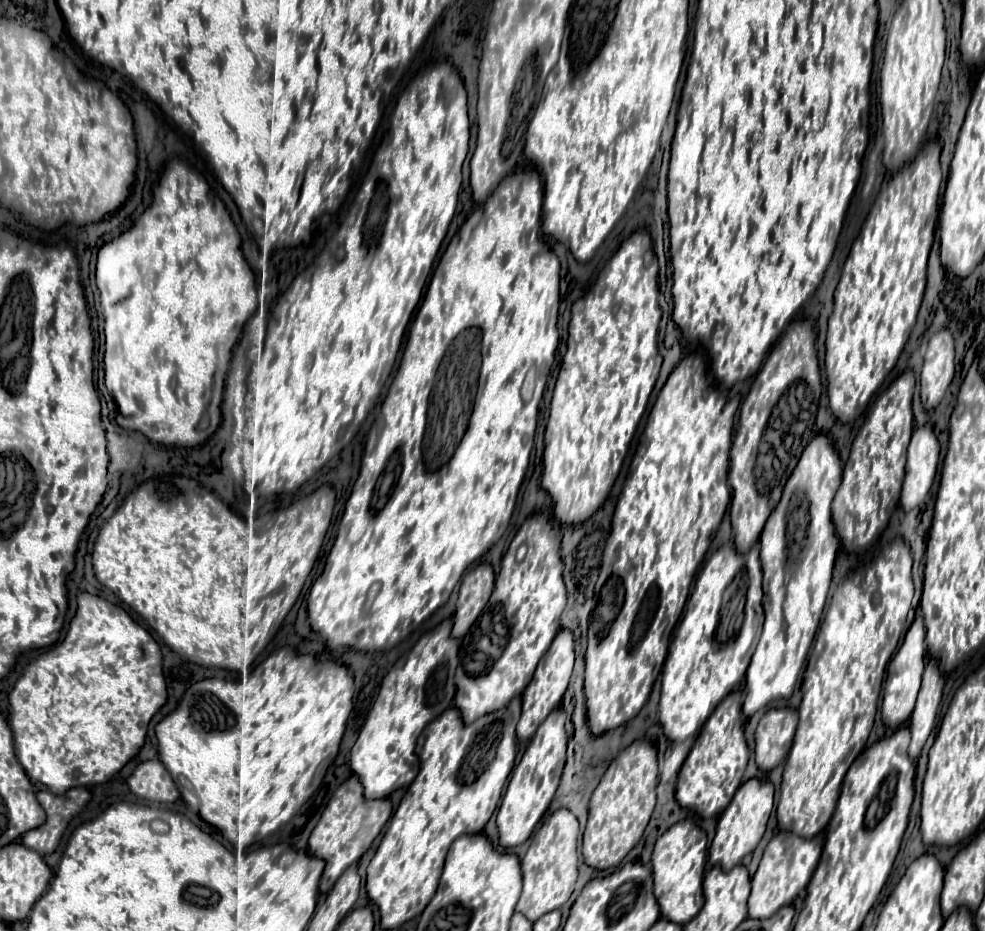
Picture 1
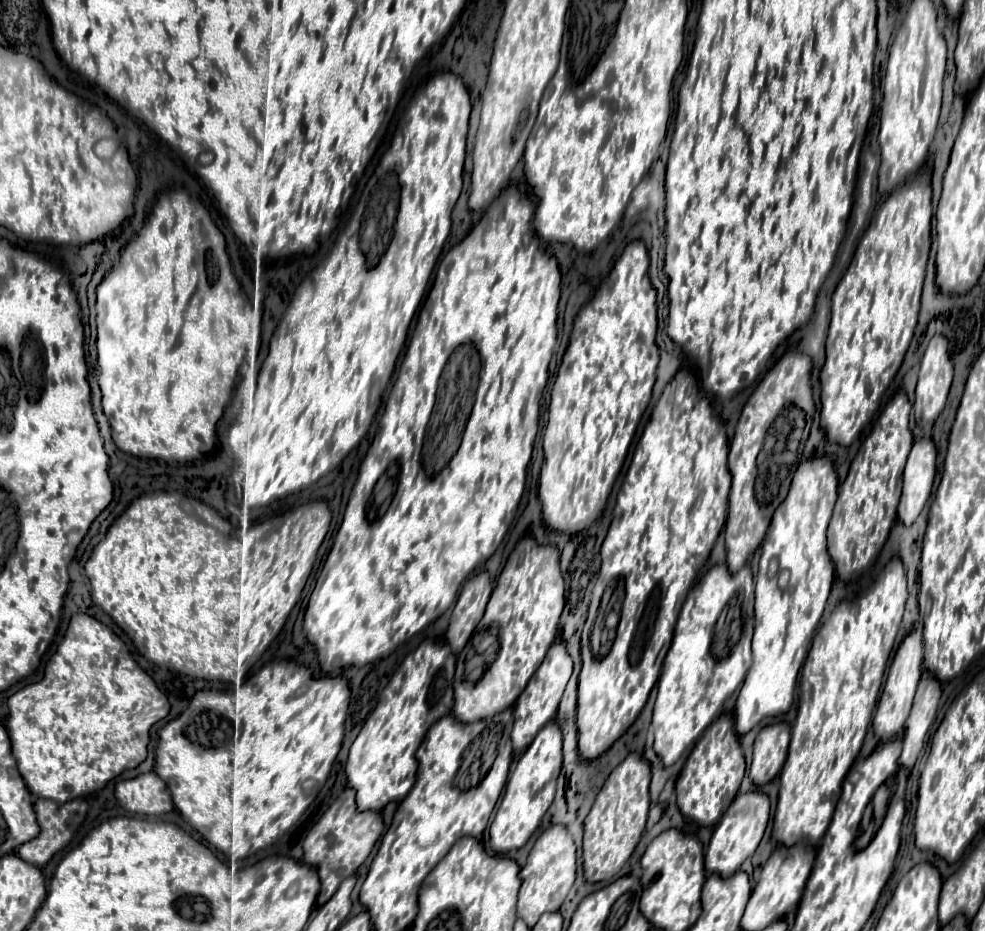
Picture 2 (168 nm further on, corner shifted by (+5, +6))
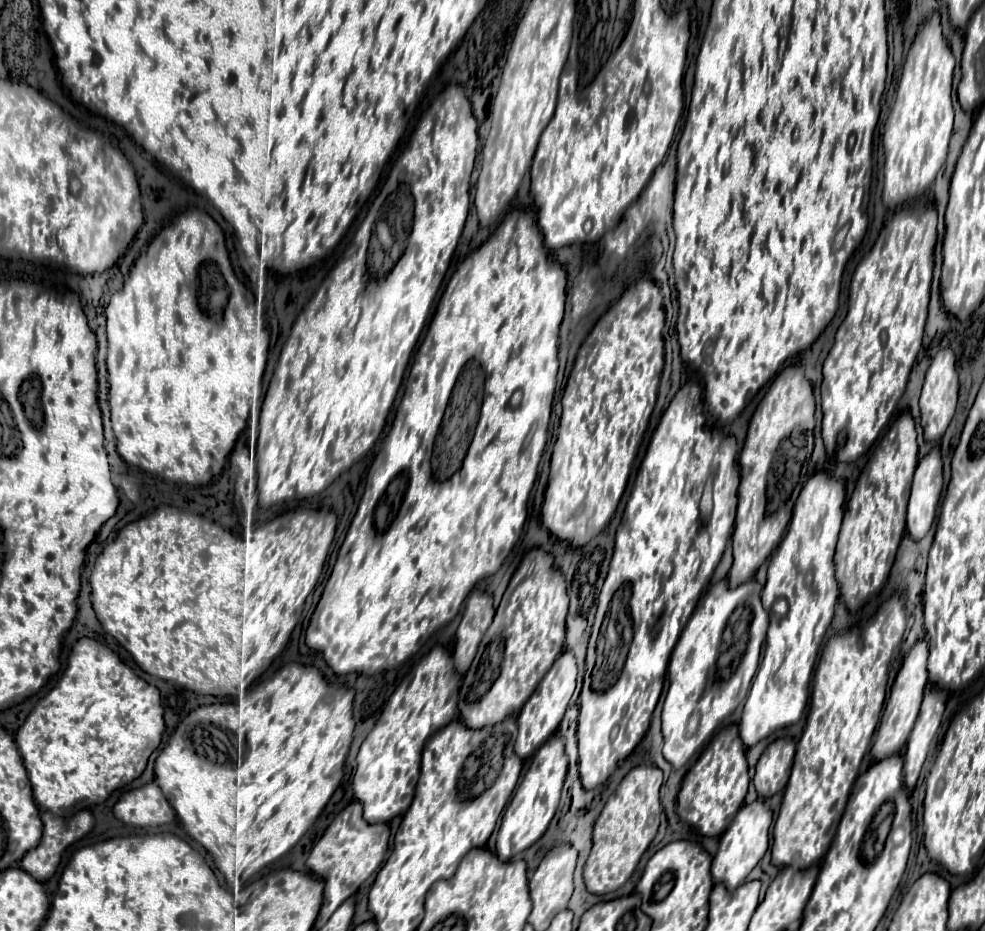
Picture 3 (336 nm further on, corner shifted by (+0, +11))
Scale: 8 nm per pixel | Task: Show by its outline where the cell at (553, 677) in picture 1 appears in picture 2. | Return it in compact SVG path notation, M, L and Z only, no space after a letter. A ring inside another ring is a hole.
M561 640L553 642L551 648L547 650L545 654L545 660L541 662L541 666L537 668L537 672L531 676L529 684L525 686L525 690L521 692L521 696L517 698L515 702L515 710L513 710L513 716L515 716L515 726L513 726L513 732L511 732L511 742L513 742L513 750L517 754L521 754L529 742L533 742L535 734L549 722L555 718L557 714L557 706L559 706L559 700L563 696L563 690L565 690L565 684L571 676L571 668L573 668L573 662L571 662L571 656L565 648L565 644Z

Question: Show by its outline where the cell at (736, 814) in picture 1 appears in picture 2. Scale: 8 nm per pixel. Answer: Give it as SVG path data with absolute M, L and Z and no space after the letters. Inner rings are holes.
M759 790L739 792L731 802L731 806L727 808L727 812L721 816L721 820L713 828L713 836L705 852L705 870L717 872L723 878L737 872L743 860L749 858L759 846L767 820L769 820L769 796Z

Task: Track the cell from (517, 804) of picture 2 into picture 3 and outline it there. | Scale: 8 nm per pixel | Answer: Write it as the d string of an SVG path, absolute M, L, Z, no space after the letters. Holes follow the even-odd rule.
M556 733L532 757L532 765L526 771L522 783L516 787L512 801L510 801L510 805L502 817L504 827L500 825L498 839L496 839L496 851L498 851L500 861L510 861L514 855L526 851L530 845L534 845L544 835L544 831L548 829L548 825L554 817L554 811L558 807L566 769L568 769L568 757L564 753L564 741Z

